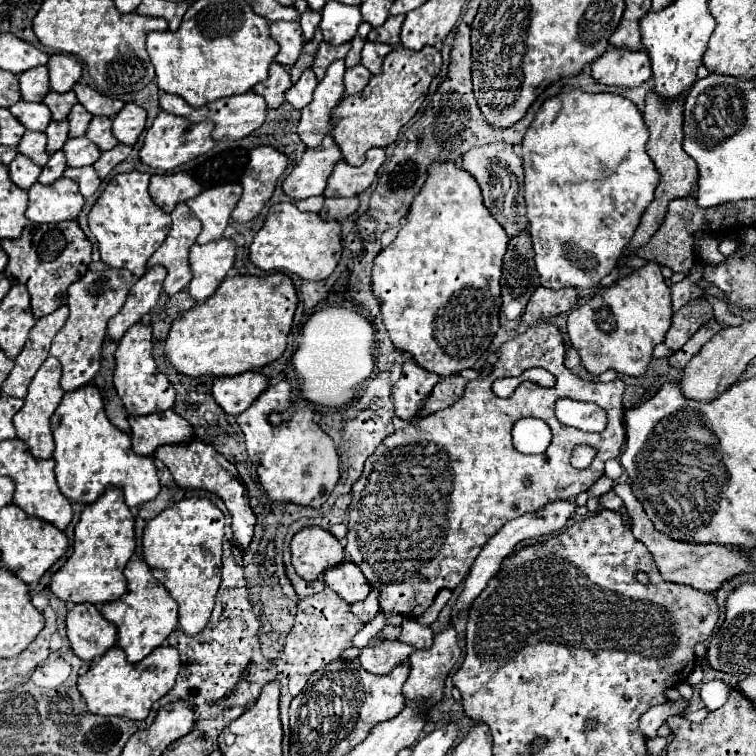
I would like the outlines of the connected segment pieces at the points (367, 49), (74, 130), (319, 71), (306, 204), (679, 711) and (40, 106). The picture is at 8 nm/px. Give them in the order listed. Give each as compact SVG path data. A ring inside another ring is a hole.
M366 43L362 49L362 65L372 73L378 75L382 71L382 61L384 57L392 51L390 45L382 45L382 43Z
M76 103L72 107L72 111L68 113L68 123L70 123L70 137L82 137L90 125L92 115L80 105Z
M324 43L320 45L318 53L316 53L316 59L314 59L314 65L312 65L312 71L316 73L316 79L320 81L328 69L328 65L336 59L344 59L346 53L350 51L350 43L344 43L344 45L338 45L338 47L332 47L330 43Z
M310 197L310 199L302 199L302 201L296 201L296 207L300 211L312 211L312 213L318 213L322 209L322 203L324 203L324 197Z
M680 699L680 701L668 701L664 705L658 705L658 707L652 707L650 711L646 711L642 717L640 717L640 731L646 735L646 737L654 737L658 727L666 723L666 719L674 717L674 715L684 715L686 709L688 709L688 701L686 699Z
M20 99L10 107L10 113L30 131L44 131L52 121L50 109L44 103L28 103Z

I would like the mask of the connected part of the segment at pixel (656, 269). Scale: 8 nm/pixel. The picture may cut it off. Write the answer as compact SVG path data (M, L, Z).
M650 261L630 277L616 281L598 293L590 303L570 311L568 337L580 355L582 367L590 375L602 375L608 369L630 377L640 377L648 371L652 351L664 341L672 325L670 287L664 283L660 265Z

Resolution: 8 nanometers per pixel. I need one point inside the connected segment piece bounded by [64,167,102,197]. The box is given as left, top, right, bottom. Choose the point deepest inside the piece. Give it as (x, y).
(86, 177)

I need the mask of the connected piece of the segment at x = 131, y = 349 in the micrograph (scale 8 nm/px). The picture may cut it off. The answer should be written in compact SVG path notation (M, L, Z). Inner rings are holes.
M136 323L118 341L114 387L116 387L116 393L124 401L124 407L130 415L150 415L150 413L160 413L160 411L172 409L174 387L168 381L168 377L158 371L158 367L152 359L152 329L150 329L150 325Z

